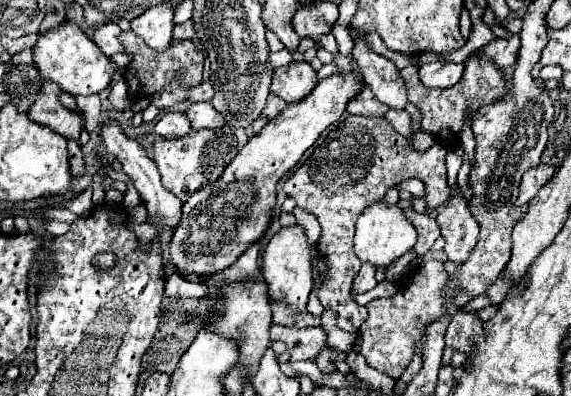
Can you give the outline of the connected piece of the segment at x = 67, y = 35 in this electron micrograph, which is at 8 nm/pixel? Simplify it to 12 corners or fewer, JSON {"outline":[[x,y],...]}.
{"outline":[[68,20],[38,36],[40,76],[72,96],[110,86],[116,64]]}

